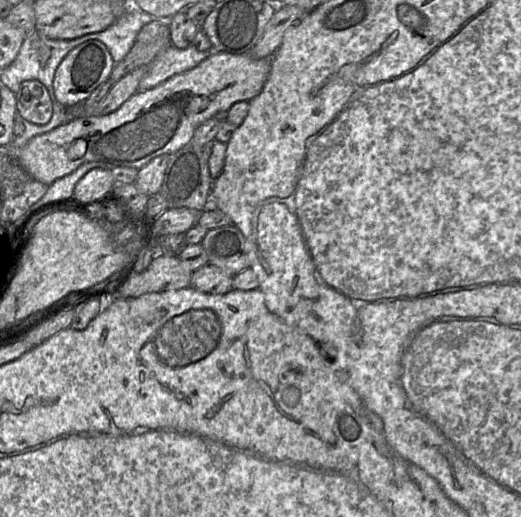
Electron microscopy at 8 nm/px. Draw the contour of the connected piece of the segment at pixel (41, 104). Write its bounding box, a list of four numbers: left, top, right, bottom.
[16,80,53,125]

